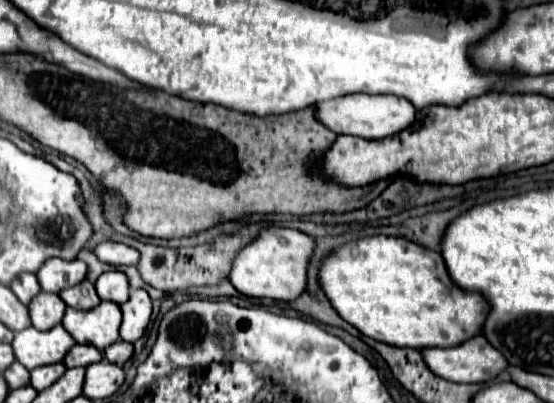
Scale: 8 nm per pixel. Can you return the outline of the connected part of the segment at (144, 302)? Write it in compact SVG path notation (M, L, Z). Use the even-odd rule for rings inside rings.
M131 290L129 302L121 304L123 324L121 324L121 340L137 342L151 320L151 298L145 290Z

